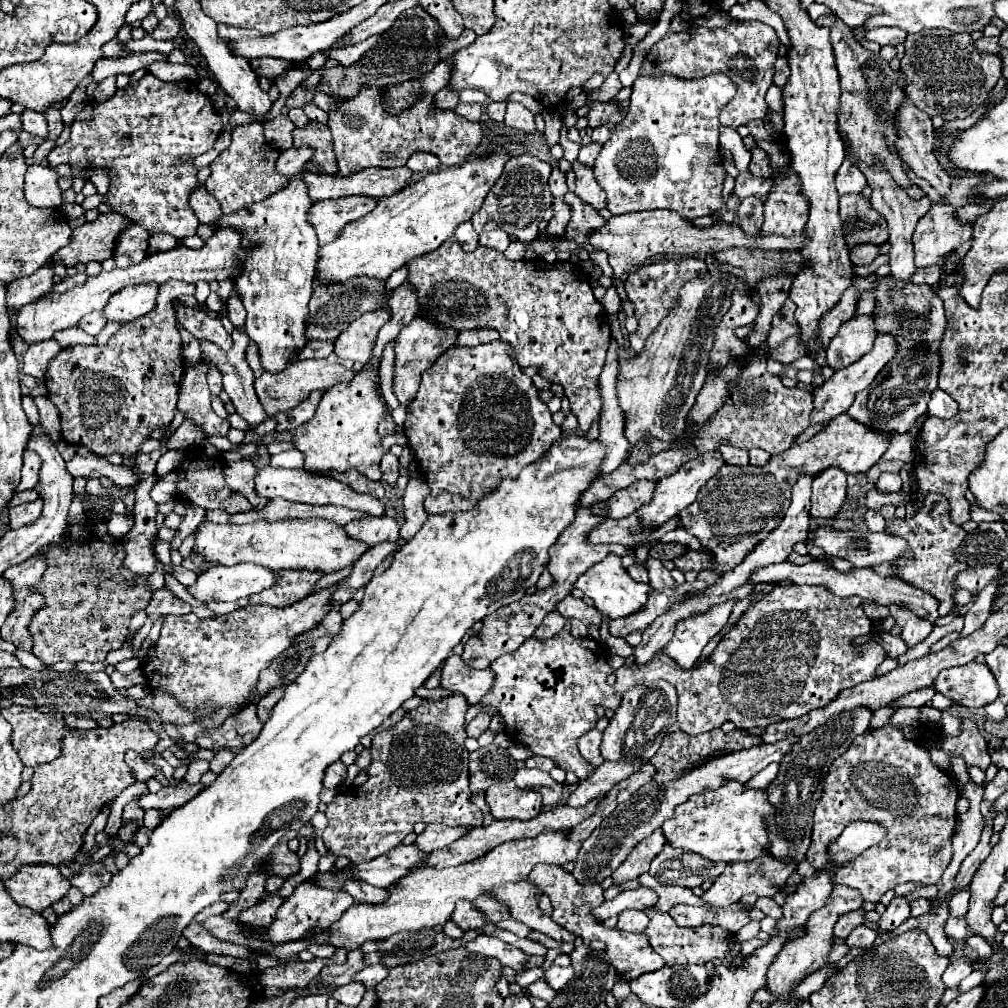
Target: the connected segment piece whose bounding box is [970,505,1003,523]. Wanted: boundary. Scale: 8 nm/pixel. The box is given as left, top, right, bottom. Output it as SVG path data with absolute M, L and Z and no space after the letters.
M971 505L970 507L970 518L976 523L1003 520L1001 516L997 514L991 514L990 512L987 512L986 510L983 510L983 508L980 508L976 505Z

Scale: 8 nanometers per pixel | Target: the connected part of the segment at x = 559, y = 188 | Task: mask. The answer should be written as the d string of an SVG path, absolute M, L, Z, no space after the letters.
M553 168L551 178L549 178L549 188L551 188L553 196L557 196L557 198L563 198L563 194L569 190L567 182L565 182L565 174L559 168Z

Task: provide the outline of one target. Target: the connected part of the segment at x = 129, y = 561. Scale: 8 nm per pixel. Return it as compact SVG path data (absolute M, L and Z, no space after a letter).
M139 474L141 484L137 486L137 496L135 496L135 528L123 536L125 544L125 566L127 570L135 572L137 576L149 576L153 574L157 560L155 552L151 550L153 540L157 538L157 528L155 528L155 516L159 514L157 504L151 500L149 492L153 484L157 482L155 474Z

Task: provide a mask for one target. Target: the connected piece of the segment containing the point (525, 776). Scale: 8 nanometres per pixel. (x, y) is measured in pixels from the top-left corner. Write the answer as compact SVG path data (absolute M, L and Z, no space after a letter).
M521 768L515 772L513 776L515 784L519 788L529 788L529 790L535 790L543 796L543 804L551 806L555 802L561 802L563 800L563 792L561 792L561 784L557 784L549 772L543 772L543 770L529 770L529 768Z

